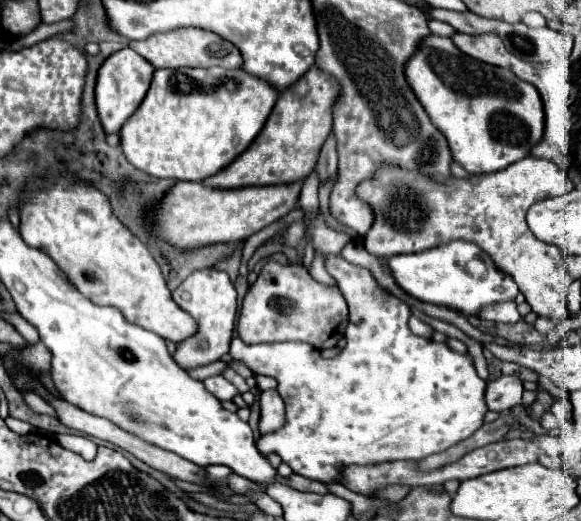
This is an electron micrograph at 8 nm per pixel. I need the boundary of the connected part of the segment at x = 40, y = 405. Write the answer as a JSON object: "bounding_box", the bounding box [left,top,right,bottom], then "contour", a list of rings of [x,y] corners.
{"bounding_box":[26,391,56,417],"contour":[[[28,391],[26,393],[26,403],[36,411],[36,413],[46,413],[46,415],[52,415],[52,417],[56,417],[56,411],[54,411],[54,407],[50,405],[50,403],[46,403],[38,393],[32,393],[32,391]]]}

